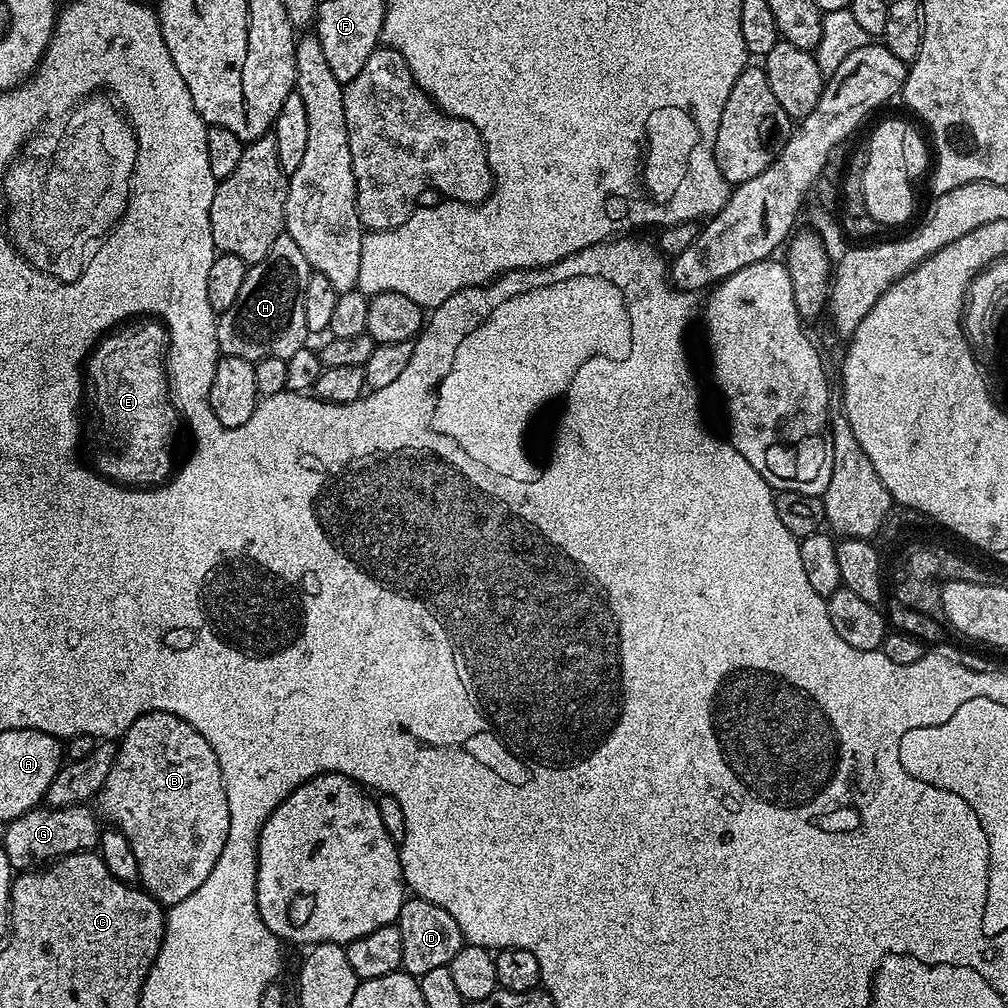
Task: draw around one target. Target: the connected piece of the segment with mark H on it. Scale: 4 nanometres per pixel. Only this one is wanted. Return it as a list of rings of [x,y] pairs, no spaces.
[[[282,235],[270,246],[266,258],[262,262],[251,265],[246,274],[246,282],[242,282],[242,290],[238,293],[238,299],[230,310],[219,313],[216,322],[218,334],[218,346],[221,356],[237,356],[253,362],[262,358],[282,358],[288,360],[290,354],[305,347],[306,338],[310,333],[306,326],[306,314],[302,310],[302,294],[306,290],[306,282],[310,275],[310,269],[306,262],[306,254],[298,250],[298,242],[294,238]]]

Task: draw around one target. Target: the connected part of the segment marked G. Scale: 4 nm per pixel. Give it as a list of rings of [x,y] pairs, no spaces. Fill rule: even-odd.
[[[75,804],[65,808],[37,806],[7,821],[2,851],[14,870],[32,870],[75,852],[87,852],[100,843],[101,821],[91,807]],[[97,820],[97,821],[96,821]],[[100,823],[100,824],[99,824]]]

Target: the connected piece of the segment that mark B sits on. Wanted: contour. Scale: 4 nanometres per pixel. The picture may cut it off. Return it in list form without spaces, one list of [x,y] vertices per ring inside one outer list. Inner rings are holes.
[[[148,712],[136,719],[134,726],[119,737],[116,761],[110,774],[106,774],[106,782],[98,797],[99,804],[99,815],[105,821],[108,819],[111,827],[126,834],[130,850],[134,850],[138,858],[139,883],[162,906],[190,898],[190,894],[210,878],[210,870],[214,870],[214,862],[218,862],[218,854],[222,854],[222,846],[226,846],[230,810],[218,758],[214,758],[210,742],[206,742],[194,726],[169,712]]]

